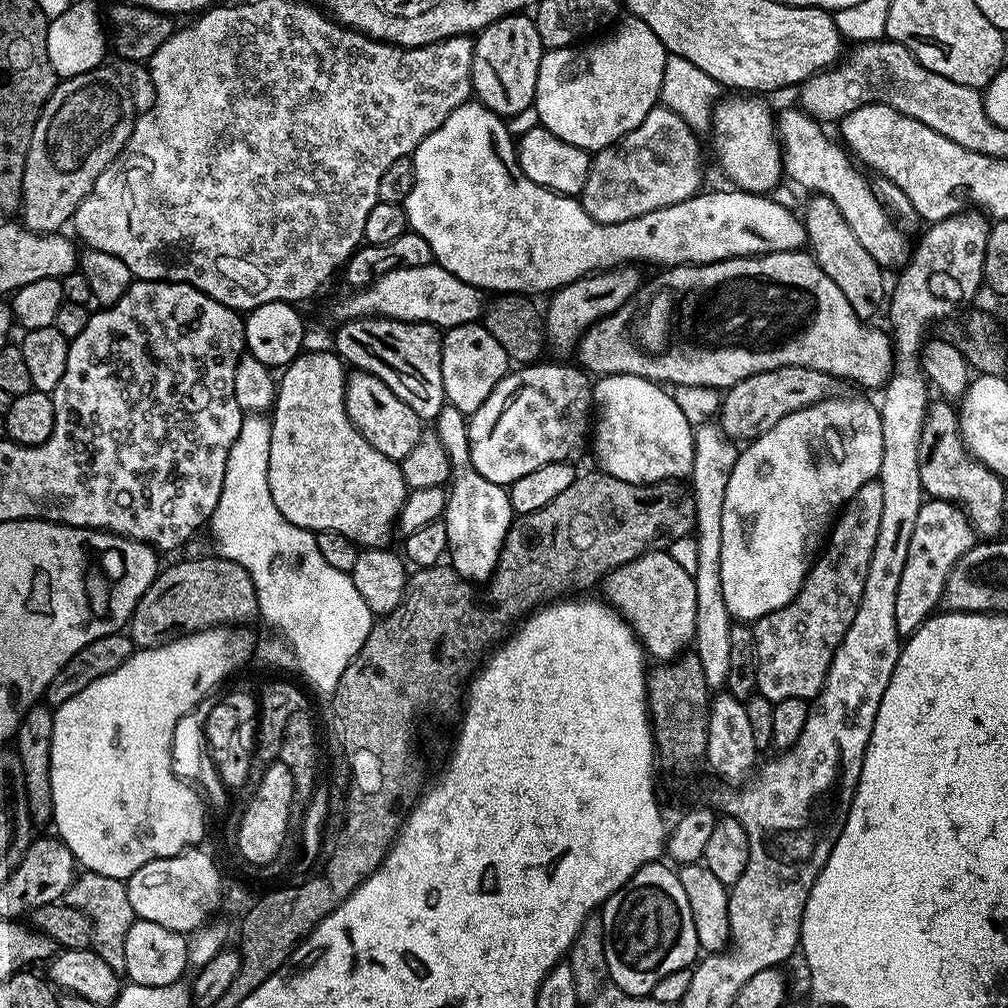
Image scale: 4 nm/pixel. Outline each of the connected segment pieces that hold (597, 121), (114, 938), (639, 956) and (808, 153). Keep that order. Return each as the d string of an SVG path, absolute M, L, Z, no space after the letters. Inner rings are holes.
M621 19L611 31L591 42L545 51L538 66L534 113L540 119L537 120L539 127L550 130L550 134L562 138L562 142L570 142L570 146L583 148L589 154L609 148L627 132L637 128L642 118L657 107L660 99L662 74L666 70L669 53L665 52L662 42L658 42L658 34L654 34L646 22L627 19Z
M84 870L72 881L62 900L72 908L85 912L91 920L91 951L98 953L110 970L123 973L126 966L126 930L130 930L134 919L127 883L106 874Z
M663 862L647 864L638 869L619 890L602 905L604 921L604 937L606 938L606 962L611 983L615 987L626 990L631 996L651 994L654 986L666 978L666 974L674 974L674 970L692 968L697 963L701 951L698 933L691 914L690 901L686 898L682 882L677 873L668 869Z
M793 106L784 113L779 113L776 134L784 158L784 176L792 179L791 183L797 189L805 188L808 194L830 198L830 202L838 206L842 218L846 218L850 230L854 230L859 244L870 253L874 262L878 262L880 268L903 269L914 251L913 245L908 245L907 234L899 228L901 225L894 219L893 213L884 207L880 197L876 195L873 181L868 181L852 165L853 157L839 143L836 145L820 128L823 127L799 107Z

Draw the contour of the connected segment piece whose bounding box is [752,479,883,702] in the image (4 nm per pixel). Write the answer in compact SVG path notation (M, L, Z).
M879 479L866 482L839 513L826 547L817 555L800 593L786 606L755 621L752 633L758 654L756 692L767 700L802 698L811 702L823 690L830 662L846 630L850 630L854 614L858 614L858 602L862 602L866 570L870 570L878 525L882 523L882 505Z

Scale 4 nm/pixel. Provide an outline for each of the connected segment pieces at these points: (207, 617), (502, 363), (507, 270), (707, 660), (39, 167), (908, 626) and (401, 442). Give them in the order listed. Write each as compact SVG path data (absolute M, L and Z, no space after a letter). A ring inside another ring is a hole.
M218 554L200 556L197 560L180 560L168 569L157 571L154 582L146 594L138 602L132 619L128 621L127 635L131 636L137 649L156 648L160 644L168 644L183 636L201 632L207 628L223 628L225 626L244 626L247 620L256 620L260 611L260 603L254 590L254 582L248 571L238 562L230 562Z
M483 323L463 324L447 329L442 336L442 386L444 387L445 401L459 412L470 414L490 398L490 390L502 382L502 378L510 371L510 361L506 350L498 346L498 341L494 339L494 334L490 334L484 329Z
M479 102L458 106L412 153L416 177L402 205L409 229L426 238L433 261L485 293L551 294L583 276L609 268L636 266L641 263L639 260L663 266L713 264L719 260L739 260L741 256L764 256L768 252L798 252L808 244L804 221L793 209L782 206L771 195L739 190L704 190L674 206L650 210L650 214L626 222L603 224L586 214L577 197L561 196L524 176L516 157L517 141L514 136L512 140L504 124L507 123L501 117Z
M705 422L695 429L695 448L693 466L690 473L690 491L696 507L696 527L694 539L698 546L698 570L695 572L696 593L698 594L698 618L696 619L696 638L694 654L702 662L702 672L706 674L709 689L720 690L727 685L730 674L730 630L734 617L726 610L726 598L722 598L722 502L726 502L726 485L730 474L734 474L734 462L738 455L735 443L724 433L716 422Z
M108 66L98 67L81 76L70 76L57 83L40 111L34 134L30 138L30 150L26 150L18 216L21 216L19 219L23 227L29 232L59 233L63 229L60 227L75 217L78 206L90 194L98 174L102 174L102 170L106 170L106 166L110 166L110 162L114 162L114 158L126 146L132 127L136 125L138 109L133 89L126 80L125 84L123 78L111 72Z
M929 499L920 507L914 534L910 537L906 566L902 566L902 579L898 582L898 599L894 601L894 622L901 637L907 638L917 632L924 621L941 607L946 578L950 578L954 562L958 562L958 558L962 558L962 554L966 554L977 540L976 531L959 504Z
M353 371L348 378L344 401L350 422L360 431L362 438L374 446L374 450L397 462L414 450L414 442L418 442L422 431L421 418L402 402L402 398L398 398L398 394L394 394L394 390L390 390L390 386L386 386L386 382L369 372Z

